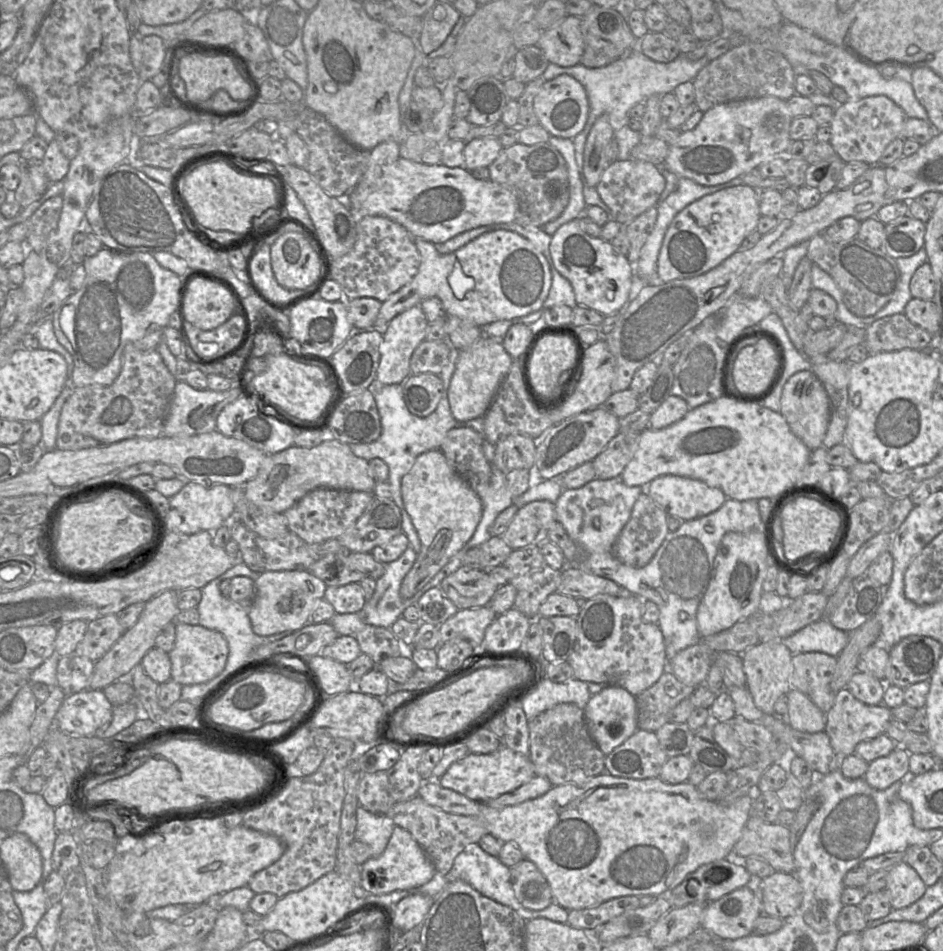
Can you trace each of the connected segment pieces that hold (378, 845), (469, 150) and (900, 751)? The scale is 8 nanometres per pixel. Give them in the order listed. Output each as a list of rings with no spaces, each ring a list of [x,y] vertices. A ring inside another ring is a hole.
[[[361,805],[356,810],[356,819],[355,840],[367,844],[372,850],[372,857],[380,856],[386,849],[395,823],[391,818],[374,814]]]
[[[497,137],[474,138],[466,141],[464,148],[464,167],[472,171],[489,167],[498,157],[503,146]]]
[[[896,746],[896,749],[889,755],[869,763],[863,778],[870,787],[877,790],[885,790],[893,783],[910,776],[910,754],[903,749],[903,746]]]

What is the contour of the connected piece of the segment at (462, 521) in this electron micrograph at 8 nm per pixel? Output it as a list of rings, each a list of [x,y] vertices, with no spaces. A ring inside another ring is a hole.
[[[440,449],[427,451],[416,458],[410,471],[402,478],[401,495],[421,543],[420,552],[400,587],[401,597],[409,599],[421,590],[472,538],[482,517],[483,504],[468,482],[448,464]]]

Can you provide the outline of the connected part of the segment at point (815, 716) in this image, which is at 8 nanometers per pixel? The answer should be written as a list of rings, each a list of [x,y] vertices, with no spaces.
[[[797,689],[787,693],[787,723],[795,730],[817,733],[825,730],[826,714],[814,702]]]

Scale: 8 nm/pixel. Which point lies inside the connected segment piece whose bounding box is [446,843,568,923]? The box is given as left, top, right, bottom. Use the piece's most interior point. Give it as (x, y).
(487, 874)

